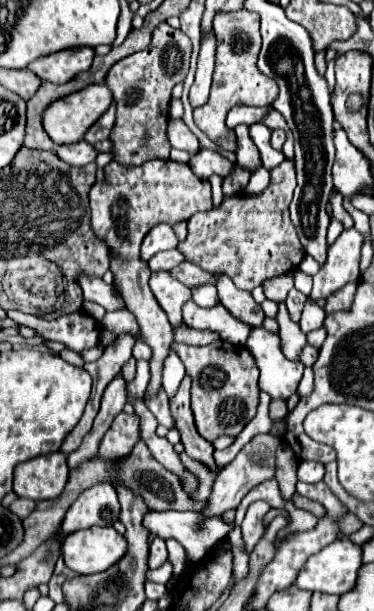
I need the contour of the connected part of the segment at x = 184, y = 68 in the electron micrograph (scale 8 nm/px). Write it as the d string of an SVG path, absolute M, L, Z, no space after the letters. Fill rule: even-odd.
M164 22L156 26L148 48L134 52L130 58L124 58L110 68L106 76L106 86L112 90L118 108L116 126L112 130L110 140L114 142L116 160L120 164L136 166L146 160L168 158L172 148L166 138L168 104L172 98L172 88L188 74L190 54L190 38L182 30L176 30Z

